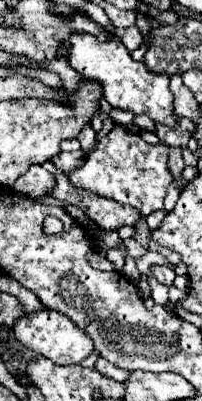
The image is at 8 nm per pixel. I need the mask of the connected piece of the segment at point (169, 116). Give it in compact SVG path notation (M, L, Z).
M73 33L65 43L71 47L69 65L85 79L95 79L101 83L103 97L111 103L111 107L131 111L135 115L147 115L165 127L179 125L175 117L175 95L169 91L169 77L149 71L143 61L135 61L117 37L101 43L95 35Z

